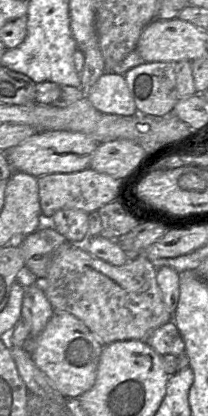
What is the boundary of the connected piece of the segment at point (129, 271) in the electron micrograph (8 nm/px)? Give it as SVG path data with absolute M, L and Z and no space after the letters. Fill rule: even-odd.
M66 242L62 244L54 253L52 260L50 261L50 266L47 271L46 277L43 280L38 281L41 282L42 290L44 291L46 298L50 302L55 312L68 312L74 315L89 328L89 330L98 338L98 340L103 345L106 345L115 341L122 340L145 340L153 330L173 320L173 315L169 312L163 301L162 292L156 280L156 273L157 267L155 266L154 262L152 262L143 255L130 257L129 261L126 262L124 265L115 266L105 262L104 260L94 257L87 251L85 246L82 244Z

